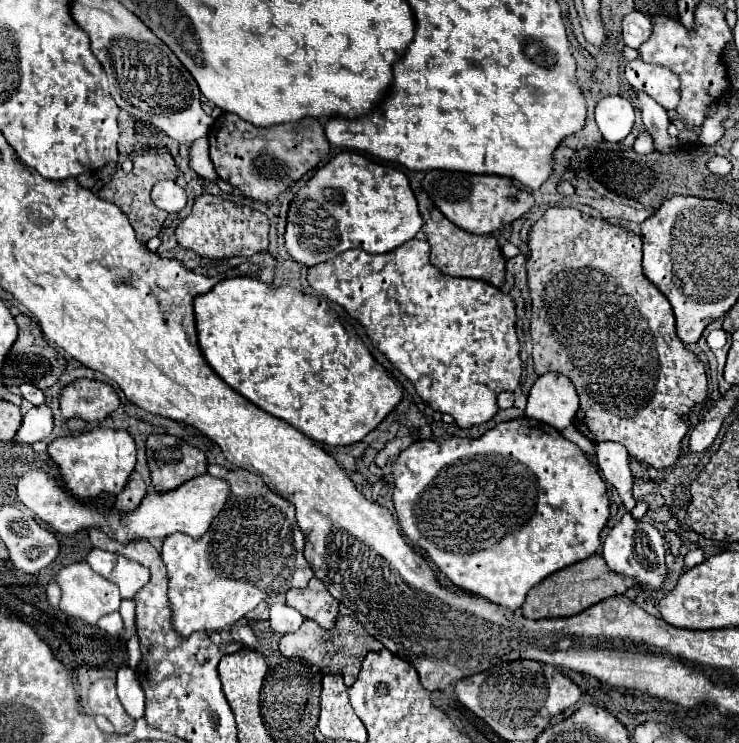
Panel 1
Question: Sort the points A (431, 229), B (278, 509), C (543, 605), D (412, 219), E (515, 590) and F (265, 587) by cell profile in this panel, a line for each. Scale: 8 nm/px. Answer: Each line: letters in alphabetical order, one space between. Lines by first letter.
A
B F
C
D
E

